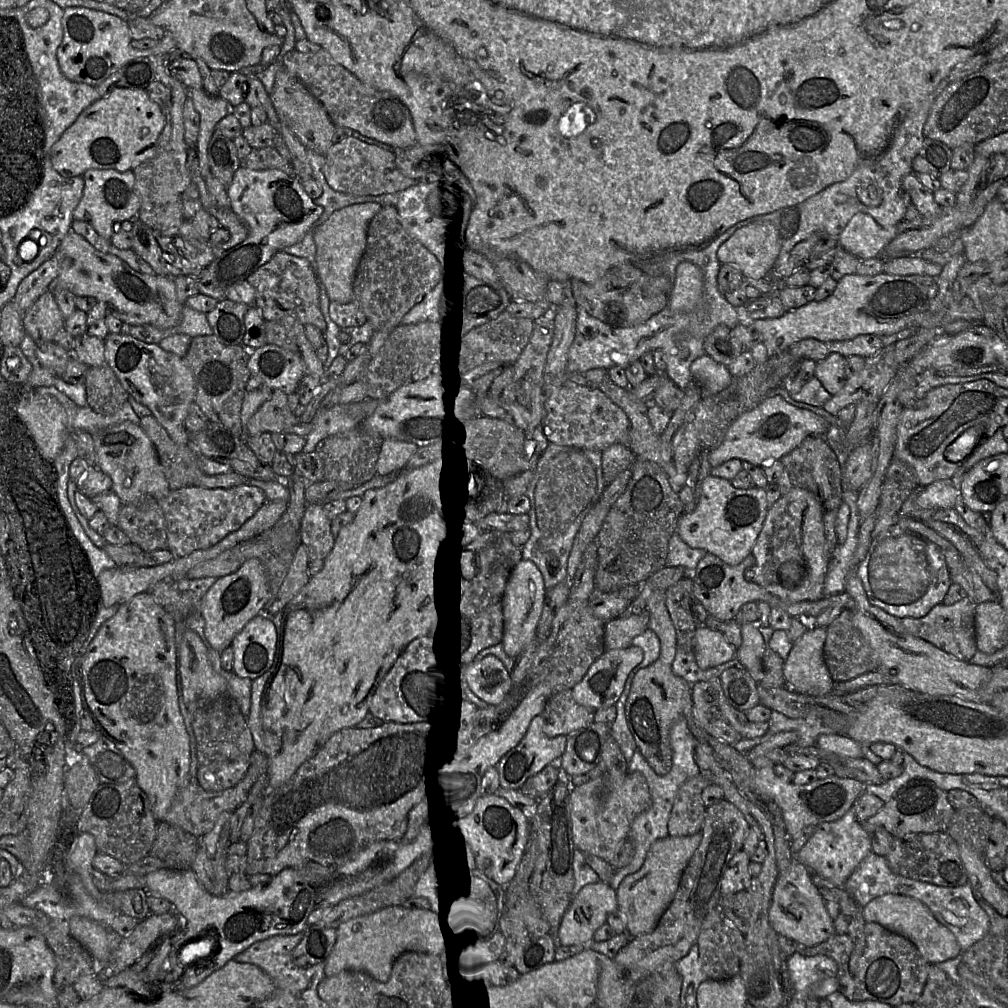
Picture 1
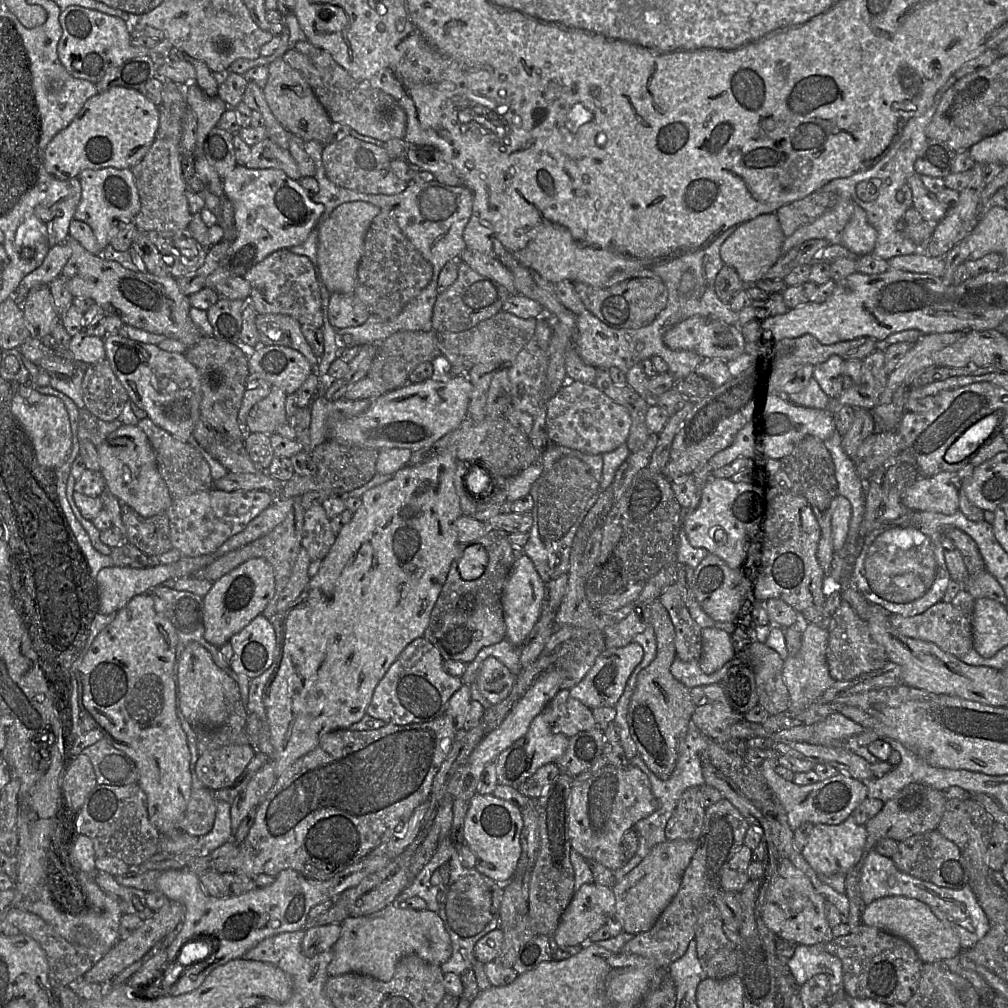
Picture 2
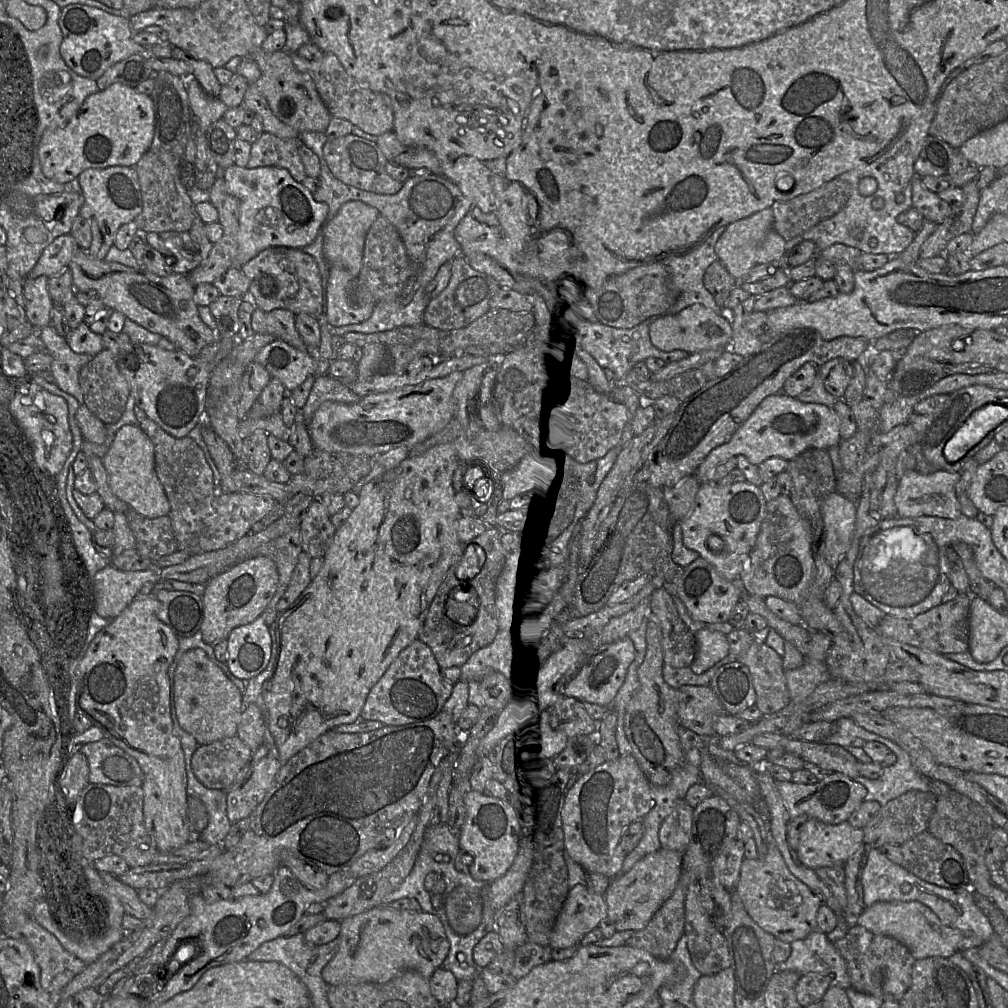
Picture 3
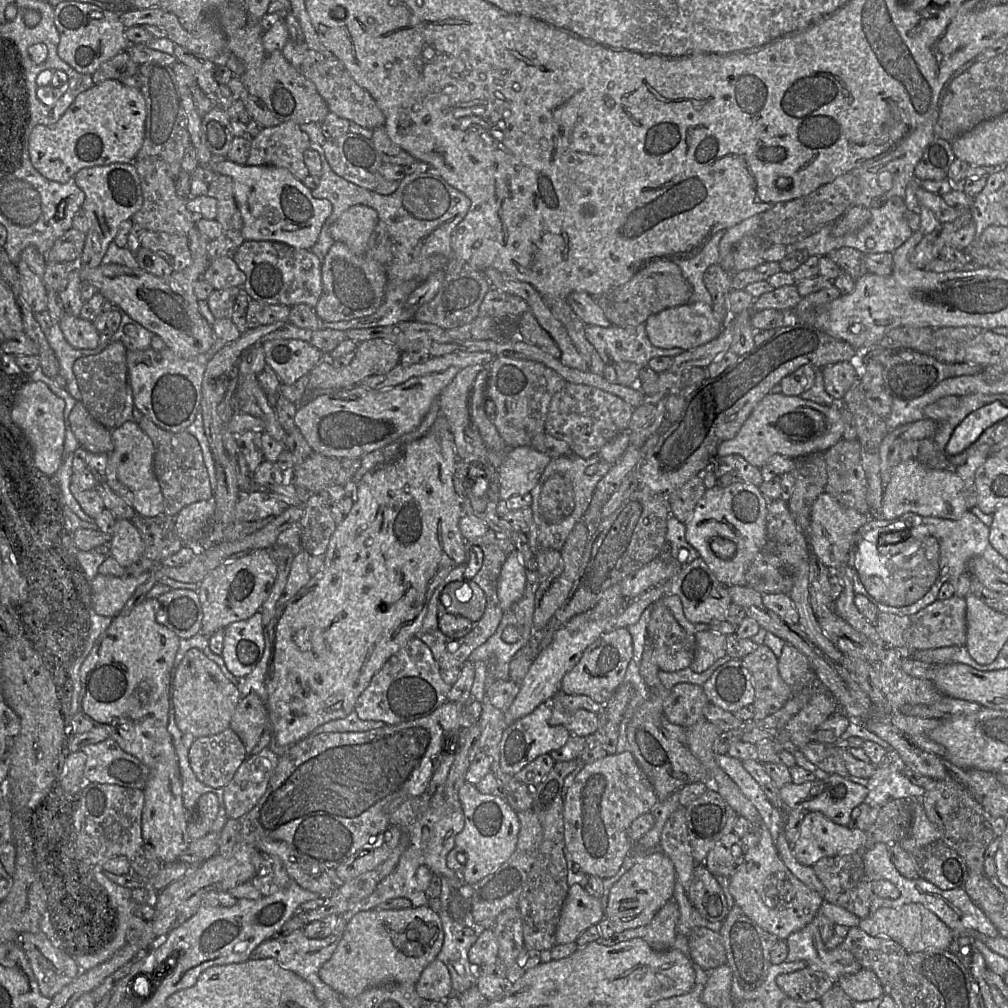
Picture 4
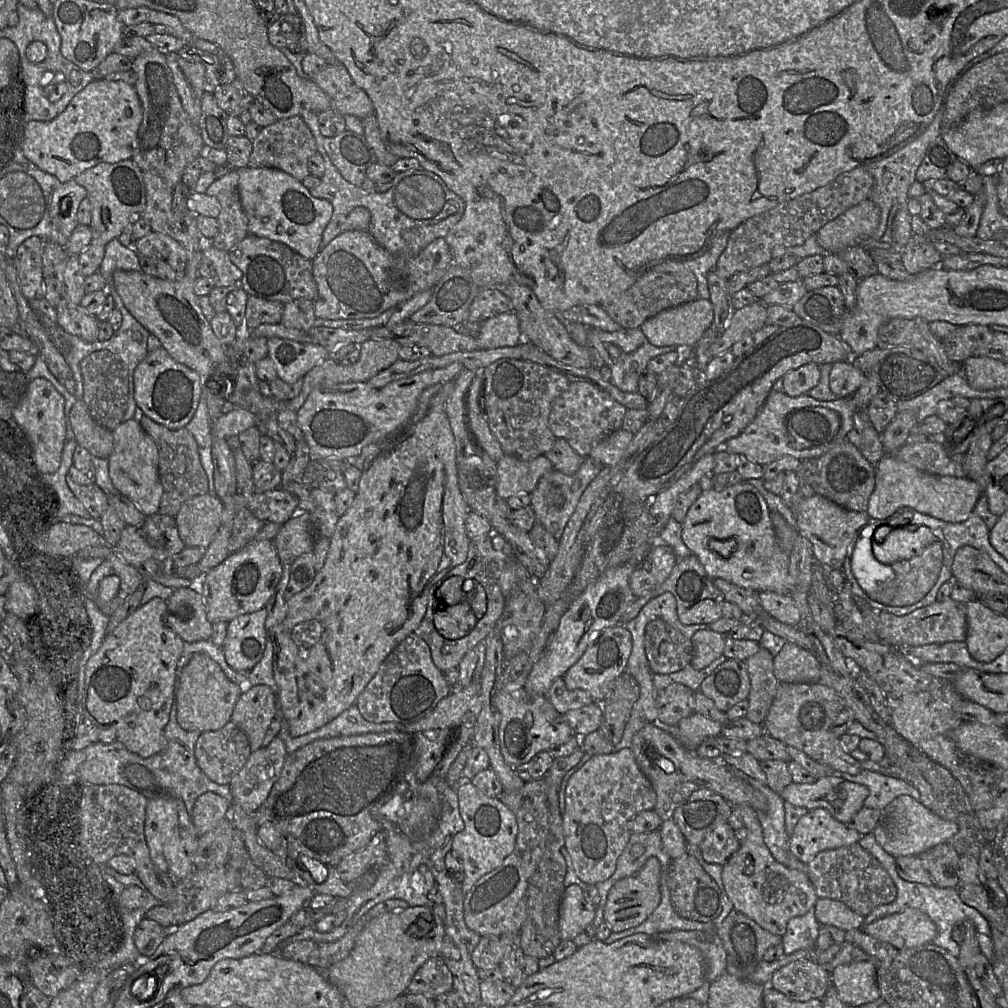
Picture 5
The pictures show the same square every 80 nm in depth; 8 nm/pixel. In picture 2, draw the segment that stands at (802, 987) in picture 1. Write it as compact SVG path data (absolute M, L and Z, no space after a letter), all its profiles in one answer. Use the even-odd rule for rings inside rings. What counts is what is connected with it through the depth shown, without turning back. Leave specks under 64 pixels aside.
M825 943L797 944L794 954L787 960L787 966L798 987L814 975L826 974L830 982L829 997L843 989L842 962L825 950Z

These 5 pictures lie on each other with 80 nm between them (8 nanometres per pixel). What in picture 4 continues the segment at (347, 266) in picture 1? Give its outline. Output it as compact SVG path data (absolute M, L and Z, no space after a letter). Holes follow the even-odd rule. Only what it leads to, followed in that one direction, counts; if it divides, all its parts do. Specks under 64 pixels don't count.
M365 205L349 207L330 227L335 242L342 242L355 255L365 255L369 238L379 221L377 212Z

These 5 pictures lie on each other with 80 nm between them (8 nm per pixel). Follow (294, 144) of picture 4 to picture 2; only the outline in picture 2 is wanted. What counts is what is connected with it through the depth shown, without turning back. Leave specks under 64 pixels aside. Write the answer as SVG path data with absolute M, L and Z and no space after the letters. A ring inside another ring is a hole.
M268 138L251 146L245 167L250 169L279 169L293 180L299 181L302 178L297 163L289 150L279 147Z

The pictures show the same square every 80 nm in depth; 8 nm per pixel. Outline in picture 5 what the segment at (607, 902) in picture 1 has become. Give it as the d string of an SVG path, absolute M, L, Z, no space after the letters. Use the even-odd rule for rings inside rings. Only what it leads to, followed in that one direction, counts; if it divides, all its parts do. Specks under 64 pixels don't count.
M576 884L565 888L559 908L559 930L561 940L573 940L588 925L592 924L596 907L584 898L584 892Z

